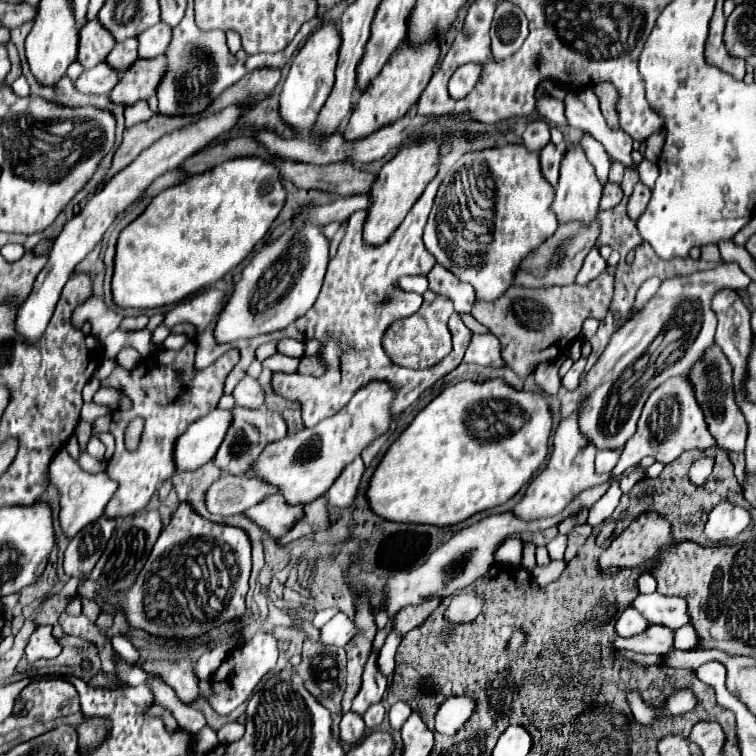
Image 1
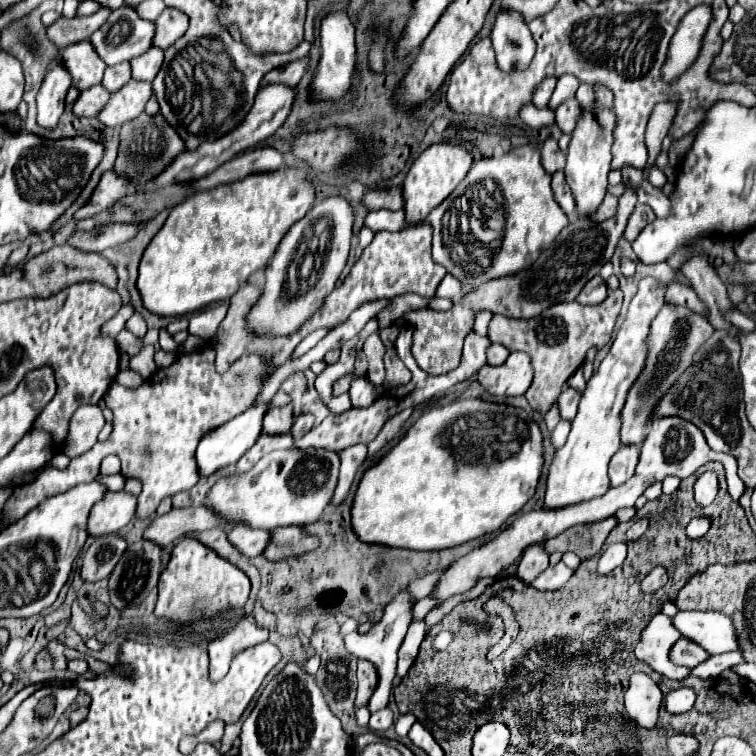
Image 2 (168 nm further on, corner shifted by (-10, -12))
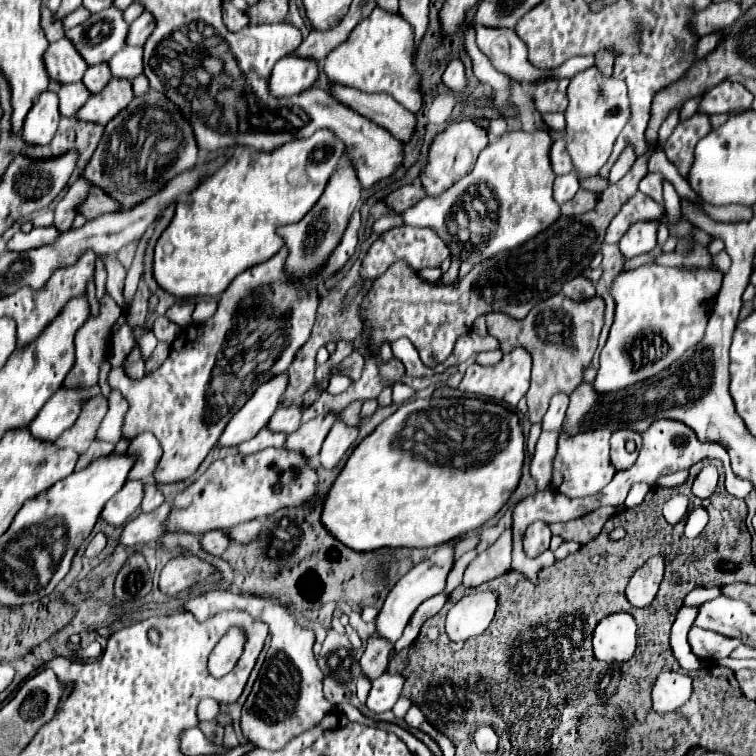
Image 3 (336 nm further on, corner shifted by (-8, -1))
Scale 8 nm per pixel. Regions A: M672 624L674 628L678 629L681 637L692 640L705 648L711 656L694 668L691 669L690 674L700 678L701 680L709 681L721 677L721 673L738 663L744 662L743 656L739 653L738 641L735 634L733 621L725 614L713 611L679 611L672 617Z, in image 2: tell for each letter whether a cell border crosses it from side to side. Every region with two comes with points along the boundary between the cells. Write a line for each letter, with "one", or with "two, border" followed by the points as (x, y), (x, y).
A: two, border (738, 651), (723, 651), (711, 655)

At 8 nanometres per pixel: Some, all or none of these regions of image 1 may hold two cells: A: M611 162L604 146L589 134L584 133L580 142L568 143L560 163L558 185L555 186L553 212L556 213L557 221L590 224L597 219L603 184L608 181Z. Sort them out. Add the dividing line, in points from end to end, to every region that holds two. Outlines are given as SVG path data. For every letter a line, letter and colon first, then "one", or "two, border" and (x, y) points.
A: two, border (581, 141), (580, 145), (594, 168), (595, 176), (602, 184)

